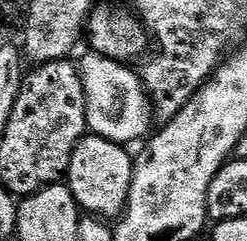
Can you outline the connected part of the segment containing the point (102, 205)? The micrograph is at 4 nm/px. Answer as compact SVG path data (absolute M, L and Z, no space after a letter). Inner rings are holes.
M87 134L75 146L71 154L71 166L67 173L67 186L82 213L113 222L120 217L131 194L134 157L128 147L111 142L102 136Z

